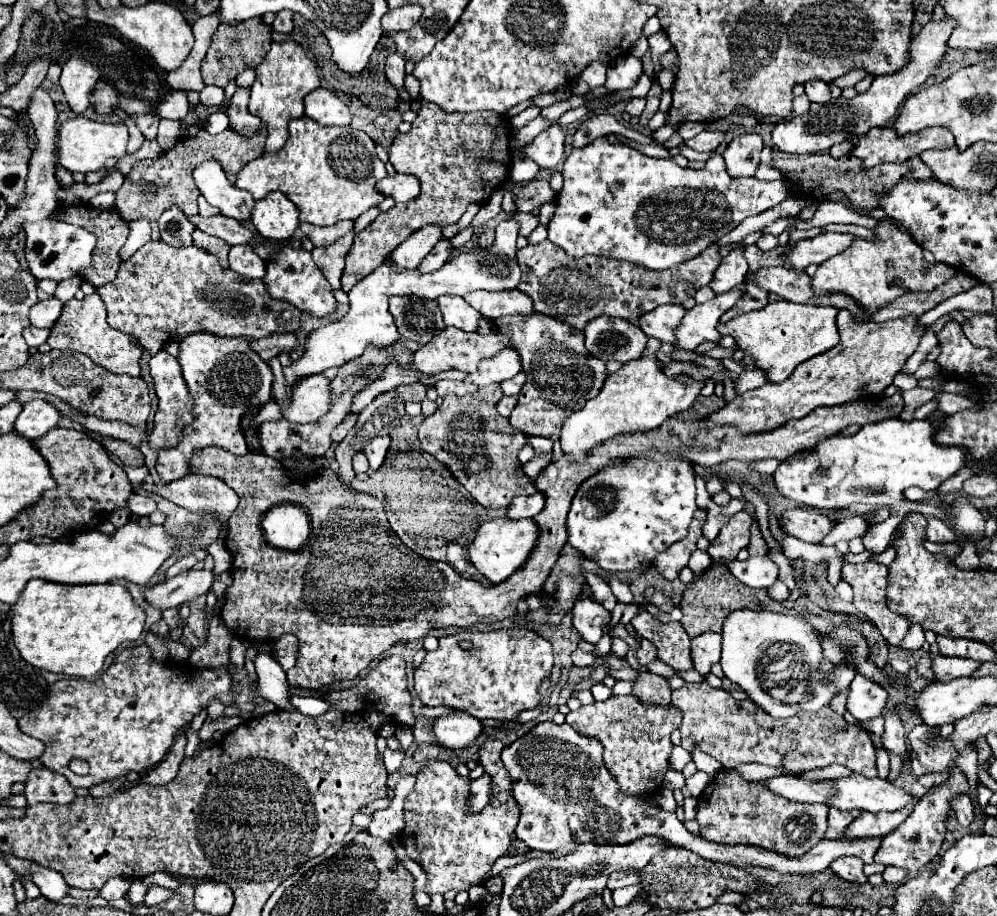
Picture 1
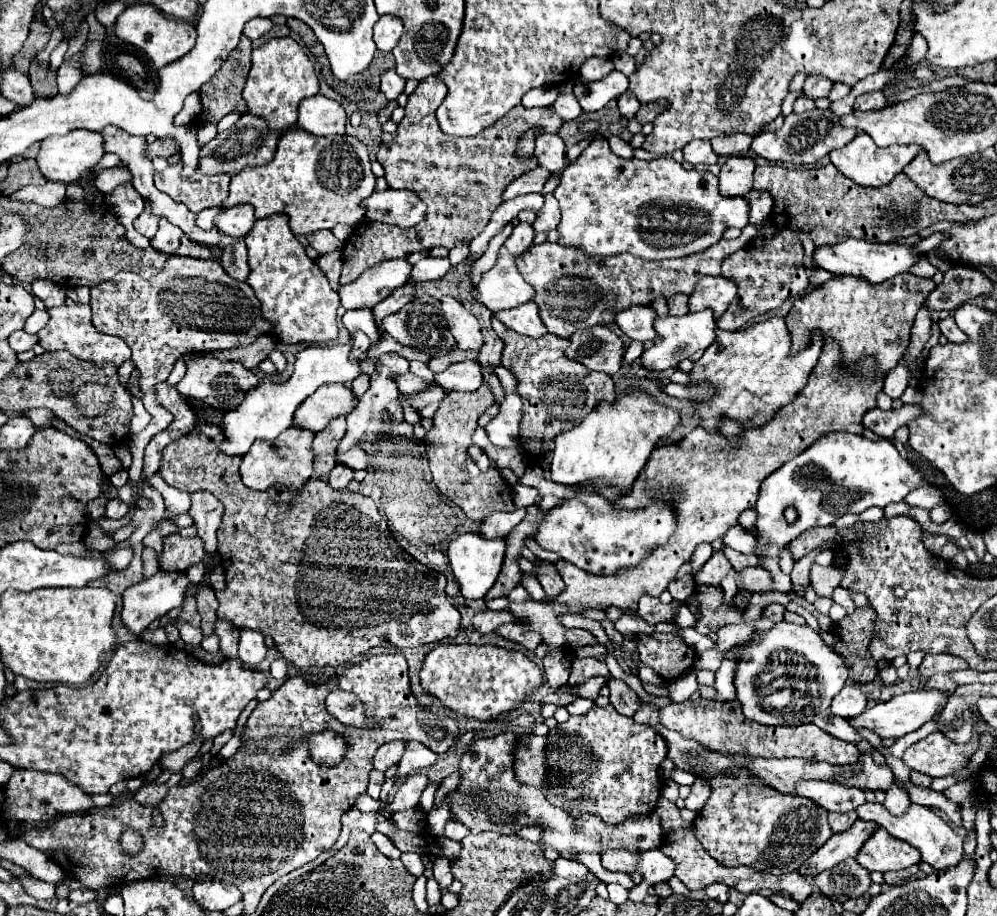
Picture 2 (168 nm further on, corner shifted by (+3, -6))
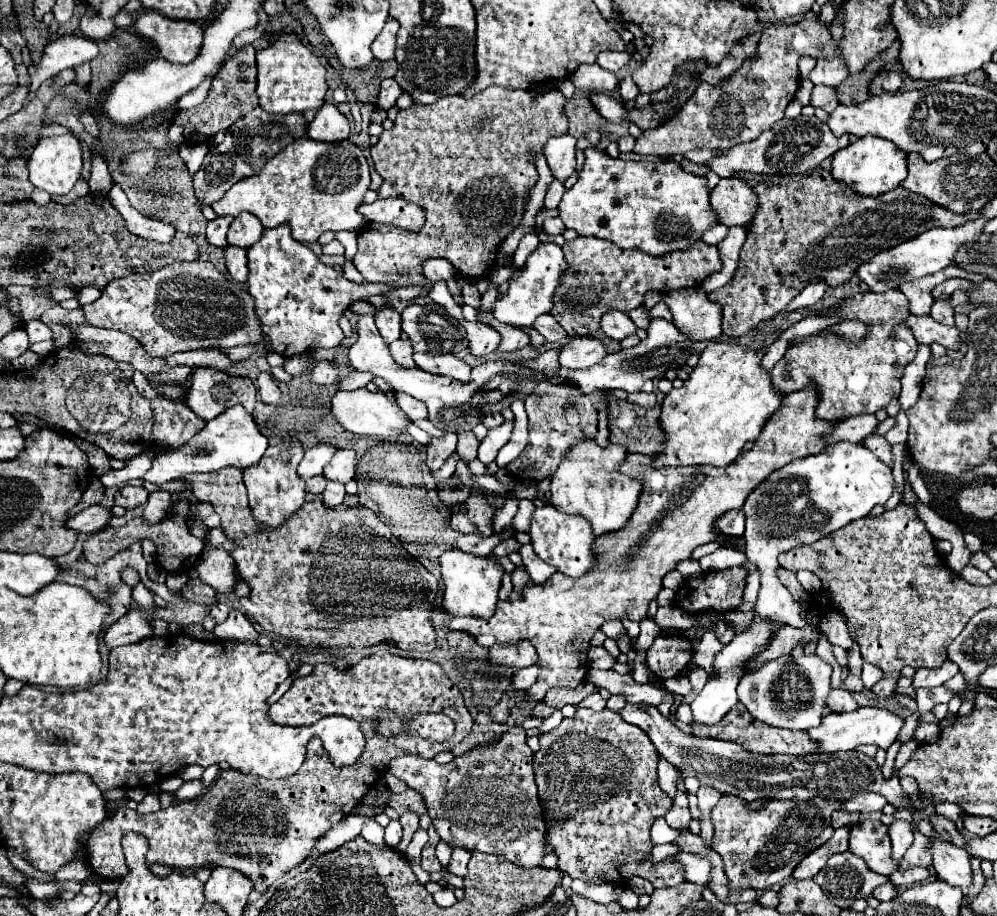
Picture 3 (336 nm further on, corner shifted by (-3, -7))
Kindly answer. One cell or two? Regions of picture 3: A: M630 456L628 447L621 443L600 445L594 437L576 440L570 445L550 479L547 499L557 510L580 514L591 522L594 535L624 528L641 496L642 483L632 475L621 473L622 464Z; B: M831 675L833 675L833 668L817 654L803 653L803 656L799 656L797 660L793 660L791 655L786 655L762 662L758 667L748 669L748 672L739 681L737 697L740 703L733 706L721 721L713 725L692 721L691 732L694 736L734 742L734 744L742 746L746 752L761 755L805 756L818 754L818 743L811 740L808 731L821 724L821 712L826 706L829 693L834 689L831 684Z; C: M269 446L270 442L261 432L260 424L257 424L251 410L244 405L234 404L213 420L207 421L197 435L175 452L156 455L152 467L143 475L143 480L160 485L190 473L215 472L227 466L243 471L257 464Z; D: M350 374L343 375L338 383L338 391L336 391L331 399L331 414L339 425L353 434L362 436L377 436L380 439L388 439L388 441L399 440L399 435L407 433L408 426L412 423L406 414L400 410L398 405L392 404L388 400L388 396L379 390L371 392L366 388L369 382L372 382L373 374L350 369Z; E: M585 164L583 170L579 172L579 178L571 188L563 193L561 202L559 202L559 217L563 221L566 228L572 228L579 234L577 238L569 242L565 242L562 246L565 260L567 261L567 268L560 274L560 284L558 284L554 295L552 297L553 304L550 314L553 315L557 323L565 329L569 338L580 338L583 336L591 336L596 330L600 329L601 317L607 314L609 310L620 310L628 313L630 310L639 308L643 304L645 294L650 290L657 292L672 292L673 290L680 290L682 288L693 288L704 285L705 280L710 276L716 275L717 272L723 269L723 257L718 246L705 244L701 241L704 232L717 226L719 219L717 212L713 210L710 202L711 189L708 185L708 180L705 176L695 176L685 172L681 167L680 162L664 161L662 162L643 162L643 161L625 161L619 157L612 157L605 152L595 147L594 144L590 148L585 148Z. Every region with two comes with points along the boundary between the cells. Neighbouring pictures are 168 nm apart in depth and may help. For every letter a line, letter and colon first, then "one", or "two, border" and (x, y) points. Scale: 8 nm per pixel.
A: one
B: two, border (740, 703), (751, 715), (764, 723), (777, 727), (804, 729), (807, 731)
C: one
D: two, border (365, 388), (359, 387), (351, 391), (338, 389)
E: two, border (578, 236), (608, 239), (621, 248), (642, 250), (655, 256), (687, 250), (700, 242)

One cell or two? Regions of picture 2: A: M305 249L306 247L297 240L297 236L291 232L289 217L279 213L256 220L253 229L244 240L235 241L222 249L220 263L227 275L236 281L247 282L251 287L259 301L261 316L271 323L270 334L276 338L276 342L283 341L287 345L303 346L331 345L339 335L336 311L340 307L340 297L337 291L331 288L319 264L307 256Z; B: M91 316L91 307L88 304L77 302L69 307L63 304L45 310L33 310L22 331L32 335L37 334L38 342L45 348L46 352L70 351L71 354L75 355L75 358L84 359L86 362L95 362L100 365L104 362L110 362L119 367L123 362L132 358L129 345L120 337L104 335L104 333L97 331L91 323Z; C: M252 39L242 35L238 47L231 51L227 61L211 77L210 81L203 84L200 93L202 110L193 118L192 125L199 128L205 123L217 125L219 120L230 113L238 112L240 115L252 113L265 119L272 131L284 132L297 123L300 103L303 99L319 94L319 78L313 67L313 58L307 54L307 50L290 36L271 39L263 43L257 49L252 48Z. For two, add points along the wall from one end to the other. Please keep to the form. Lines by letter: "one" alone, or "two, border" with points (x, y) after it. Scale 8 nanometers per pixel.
A: two, border (244, 240), (249, 267), (246, 281)
B: two, border (46, 309), (48, 315), (46, 324), (35, 333)
C: two, border (252, 48), (251, 64), (241, 93), (248, 111)

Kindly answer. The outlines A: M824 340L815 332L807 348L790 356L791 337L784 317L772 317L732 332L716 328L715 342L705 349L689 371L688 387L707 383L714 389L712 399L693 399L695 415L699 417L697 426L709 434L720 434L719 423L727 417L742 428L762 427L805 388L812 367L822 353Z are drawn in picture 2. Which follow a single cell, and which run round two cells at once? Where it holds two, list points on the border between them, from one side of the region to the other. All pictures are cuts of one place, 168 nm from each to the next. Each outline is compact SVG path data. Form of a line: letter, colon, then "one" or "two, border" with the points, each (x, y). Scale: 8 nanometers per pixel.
A: one

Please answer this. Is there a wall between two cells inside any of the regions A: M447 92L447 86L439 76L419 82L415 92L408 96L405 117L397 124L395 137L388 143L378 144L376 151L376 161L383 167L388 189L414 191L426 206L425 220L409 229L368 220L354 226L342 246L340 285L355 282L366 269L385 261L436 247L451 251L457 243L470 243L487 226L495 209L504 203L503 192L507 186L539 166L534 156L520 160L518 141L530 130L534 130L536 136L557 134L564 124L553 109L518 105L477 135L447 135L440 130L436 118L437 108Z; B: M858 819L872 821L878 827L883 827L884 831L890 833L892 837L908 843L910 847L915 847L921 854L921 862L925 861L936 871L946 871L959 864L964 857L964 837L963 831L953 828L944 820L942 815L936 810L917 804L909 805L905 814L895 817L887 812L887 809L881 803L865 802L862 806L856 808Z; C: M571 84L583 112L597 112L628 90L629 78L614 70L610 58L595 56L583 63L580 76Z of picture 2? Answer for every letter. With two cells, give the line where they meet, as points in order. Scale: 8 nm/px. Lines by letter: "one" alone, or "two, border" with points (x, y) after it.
A: one
B: one
C: two, border (614, 70), (593, 81), (584, 81), (579, 78)

